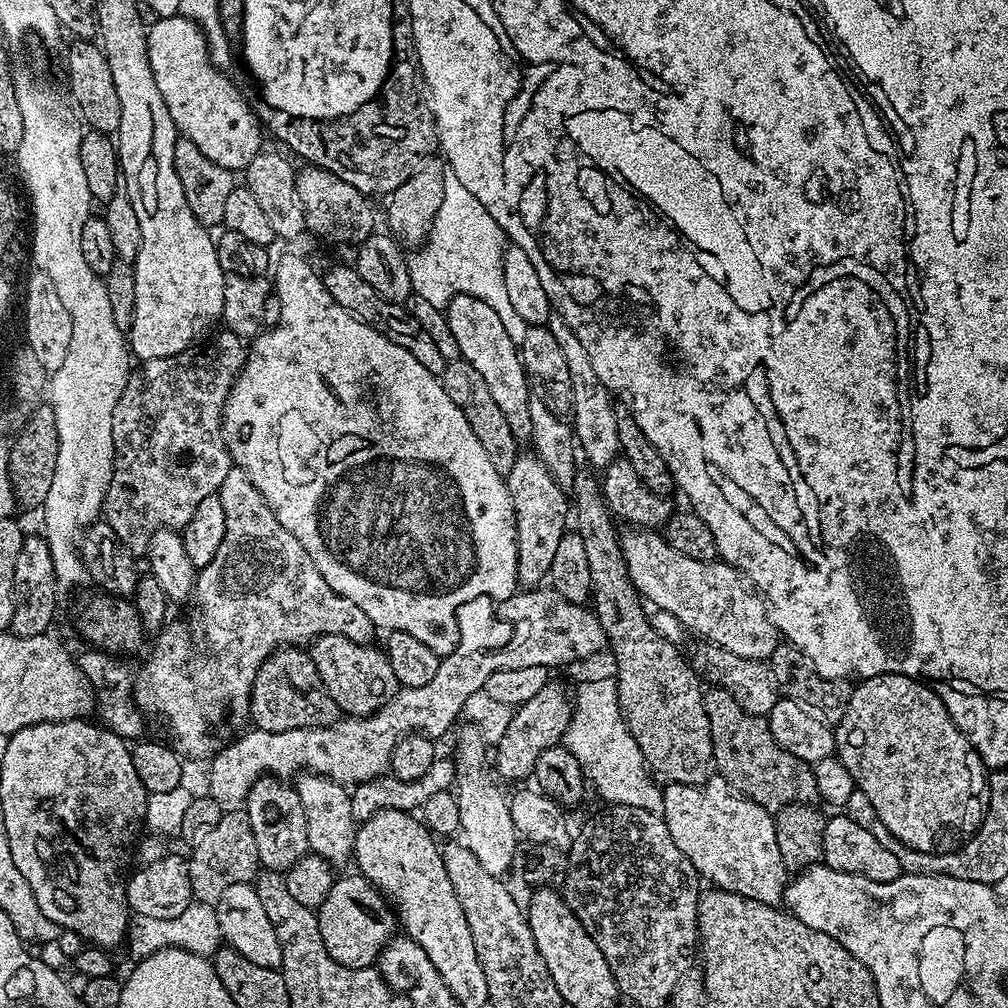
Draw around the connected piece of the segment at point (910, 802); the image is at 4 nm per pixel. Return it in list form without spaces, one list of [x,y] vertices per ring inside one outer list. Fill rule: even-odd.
[[[887,672],[881,676],[870,676],[859,681],[860,684],[851,689],[850,695],[845,703],[844,711],[839,713],[836,729],[835,755],[840,757],[842,766],[850,770],[850,778],[854,778],[857,792],[866,794],[870,798],[870,806],[874,806],[874,814],[882,822],[885,833],[896,840],[901,840],[906,847],[917,852],[954,852],[961,844],[966,843],[973,834],[970,826],[970,814],[983,815],[986,810],[986,801],[990,791],[989,781],[986,779],[986,765],[980,756],[972,748],[972,744],[956,729],[956,723],[950,718],[942,698],[925,681],[914,676],[903,676]]]

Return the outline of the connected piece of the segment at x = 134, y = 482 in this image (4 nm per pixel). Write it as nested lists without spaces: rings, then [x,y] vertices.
[[[220,330],[220,333],[213,338],[209,344],[201,343],[166,358],[154,358],[145,360],[139,365],[140,369],[133,371],[128,377],[126,386],[122,390],[122,398],[118,398],[118,406],[114,406],[114,422],[112,423],[112,433],[114,434],[114,446],[117,453],[122,454],[118,467],[113,471],[112,483],[108,485],[104,495],[104,506],[102,509],[103,523],[114,530],[114,534],[119,538],[120,543],[133,554],[147,553],[150,538],[159,528],[175,528],[182,530],[194,518],[194,510],[198,510],[199,504],[206,498],[217,495],[222,481],[226,479],[226,474],[234,467],[232,456],[228,453],[228,447],[224,444],[224,433],[220,430],[220,422],[224,418],[224,403],[234,386],[236,377],[244,369],[244,358],[246,355],[246,344],[241,337],[227,330]]]

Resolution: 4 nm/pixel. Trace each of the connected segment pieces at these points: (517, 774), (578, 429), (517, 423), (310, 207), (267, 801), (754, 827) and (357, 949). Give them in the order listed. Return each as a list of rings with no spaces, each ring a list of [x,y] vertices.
[[[550,682],[546,686],[542,686],[542,690],[538,690],[538,694],[534,694],[534,698],[530,698],[530,702],[519,705],[513,711],[510,718],[510,726],[506,726],[506,734],[502,734],[502,738],[494,746],[494,772],[501,781],[504,780],[520,780],[516,782],[524,782],[524,780],[533,775],[536,770],[538,757],[541,756],[542,750],[557,747],[563,741],[564,731],[570,726],[570,718],[572,717],[573,701],[570,699],[570,692],[567,692],[562,685],[556,682]]]
[[[552,314],[546,327],[554,334],[554,342],[558,342],[562,354],[566,358],[566,366],[570,369],[570,386],[572,387],[572,411],[570,413],[570,423],[572,431],[576,434],[576,443],[579,451],[593,464],[591,467],[596,470],[608,468],[621,455],[620,443],[618,442],[618,422],[616,421],[617,405],[614,401],[613,393],[609,392],[608,387],[594,374],[594,366],[590,366],[590,357],[587,356],[582,342],[578,342],[578,334],[566,326],[566,322],[560,316]]]
[[[453,296],[446,309],[448,325],[458,341],[460,359],[470,362],[486,386],[490,386],[490,395],[494,403],[506,414],[506,422],[510,422],[510,430],[514,430],[514,438],[517,442],[528,442],[532,439],[532,426],[530,424],[530,391],[528,373],[524,370],[524,364],[520,361],[520,349],[506,334],[506,326],[502,326],[498,314],[482,302],[482,298],[473,296]]]
[[[303,165],[296,173],[298,198],[303,206],[305,229],[320,238],[329,238],[334,244],[358,246],[375,231],[371,201],[364,193],[316,165]]]
[[[263,776],[250,786],[246,811],[254,834],[254,846],[258,846],[258,858],[265,869],[283,874],[303,856],[309,855],[306,810],[302,810],[302,798],[291,783],[274,776]]]
[[[719,778],[705,779],[699,784],[663,785],[664,810],[663,818],[670,830],[670,838],[678,845],[678,850],[690,858],[694,870],[709,885],[721,888],[746,898],[754,898],[763,904],[779,905],[784,899],[784,890],[790,883],[789,869],[784,867],[782,854],[778,850],[778,834],[773,813],[758,806],[742,793],[735,792],[731,786]]]
[[[359,874],[333,879],[326,902],[315,909],[315,914],[326,954],[334,962],[351,968],[373,967],[379,961],[380,952],[398,932],[398,917],[389,901]]]

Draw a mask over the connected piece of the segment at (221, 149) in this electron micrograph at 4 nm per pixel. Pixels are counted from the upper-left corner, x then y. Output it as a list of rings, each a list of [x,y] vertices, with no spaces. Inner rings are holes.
[[[181,14],[161,16],[160,20],[148,29],[148,57],[150,70],[154,70],[154,82],[158,82],[162,102],[166,102],[170,118],[174,118],[177,133],[183,139],[194,142],[194,146],[198,146],[198,150],[202,150],[202,154],[206,154],[210,162],[218,162],[218,166],[230,169],[233,174],[247,168],[253,158],[262,151],[262,125],[256,119],[253,105],[248,105],[243,94],[232,85],[231,75],[216,71],[212,67],[208,57],[207,38],[199,25]]]

